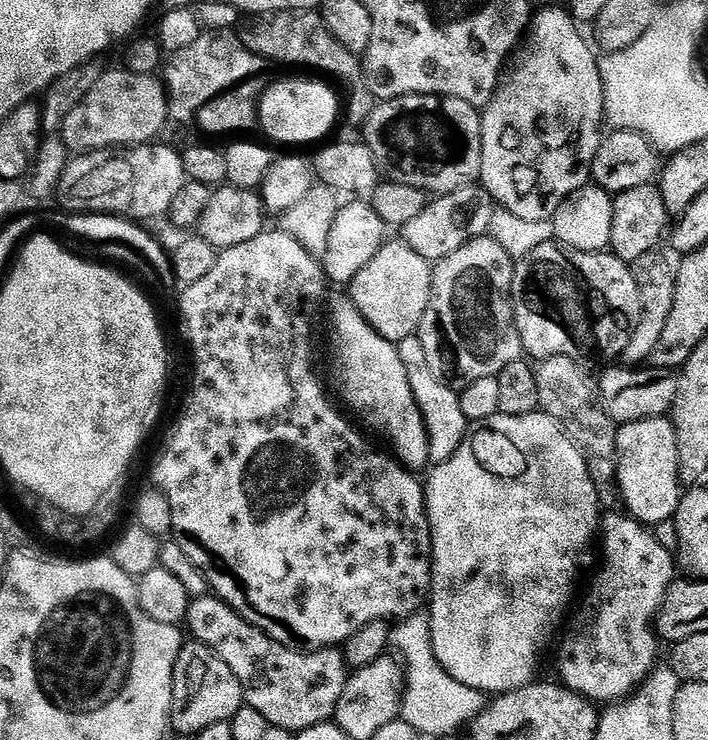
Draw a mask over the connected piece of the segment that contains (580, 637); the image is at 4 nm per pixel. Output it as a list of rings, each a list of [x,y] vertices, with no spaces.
[[[605,515],[602,520],[602,540],[604,536],[604,565],[600,568],[600,573],[592,580],[592,589],[588,592],[588,597],[584,600],[584,609],[580,612],[580,621],[576,624],[576,632],[572,632],[560,644],[560,653],[556,656],[556,672],[559,683],[564,687],[576,692],[580,696],[585,696],[588,700],[595,702],[600,706],[611,706],[619,701],[627,700],[634,692],[639,689],[640,685],[647,679],[649,675],[657,667],[656,659],[660,656],[660,646],[662,647],[661,637],[657,633],[657,620],[664,607],[664,599],[667,597],[668,591],[671,590],[673,581],[678,576],[678,564],[674,559],[673,553],[666,550],[666,546],[662,546],[662,542],[658,542],[655,531],[649,530],[639,520],[631,515],[624,516],[608,516]]]

